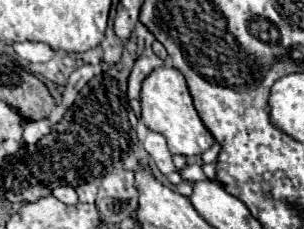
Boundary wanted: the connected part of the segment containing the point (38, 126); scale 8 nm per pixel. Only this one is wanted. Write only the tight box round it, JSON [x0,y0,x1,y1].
[22,117,52,143]

